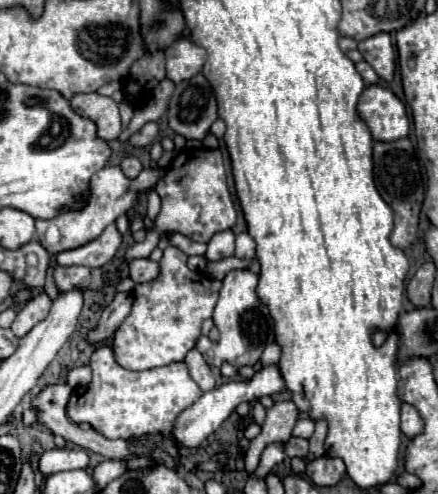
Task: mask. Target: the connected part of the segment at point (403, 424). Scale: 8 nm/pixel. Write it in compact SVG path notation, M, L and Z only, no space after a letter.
M402 403L402 411L400 411L400 429L406 437L416 437L422 431L422 419L418 417L418 411L408 405Z

